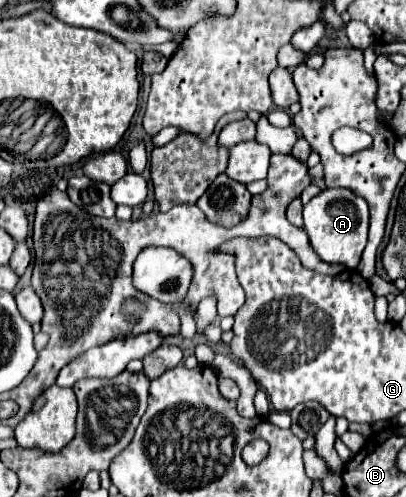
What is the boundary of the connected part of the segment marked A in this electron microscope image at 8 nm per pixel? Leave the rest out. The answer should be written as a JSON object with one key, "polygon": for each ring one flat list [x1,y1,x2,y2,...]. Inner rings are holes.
{"polygon":[[323,189,317,197,313,197,305,209,305,233,309,235,311,247,325,263,341,263,349,269,355,269,361,261,361,253,367,245,367,229,369,229,369,209,363,197,357,197,349,189]]}

